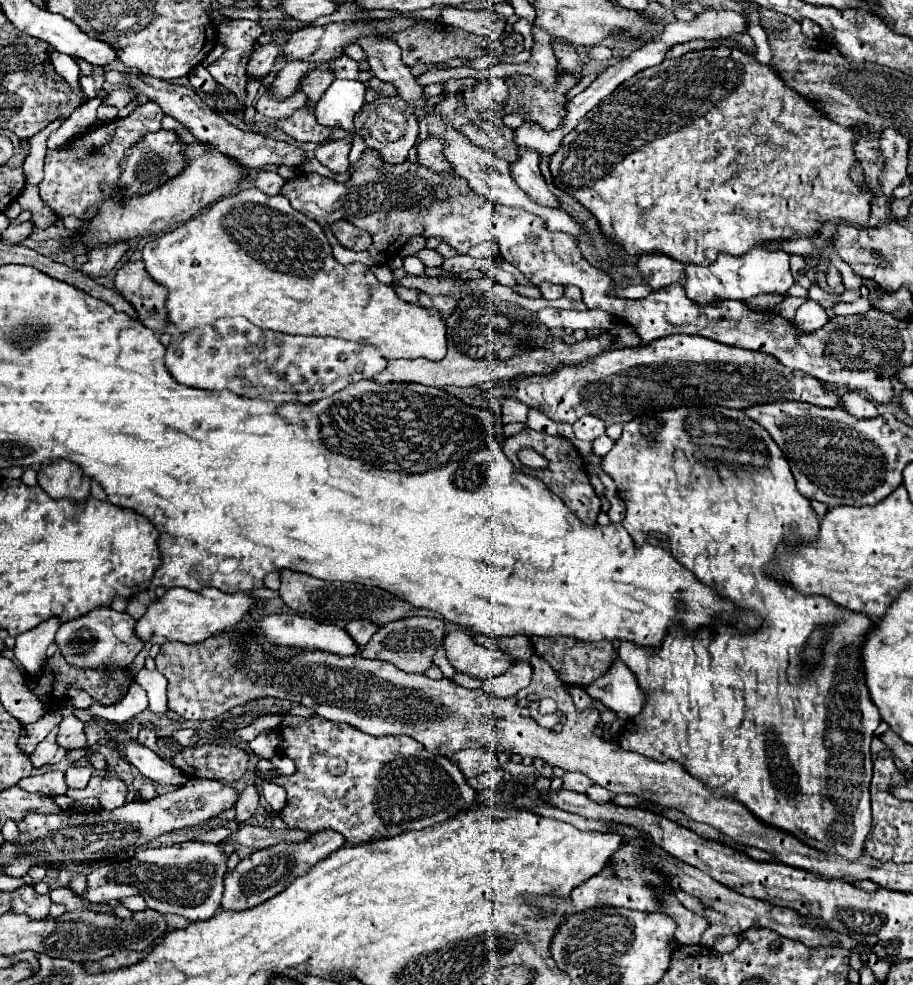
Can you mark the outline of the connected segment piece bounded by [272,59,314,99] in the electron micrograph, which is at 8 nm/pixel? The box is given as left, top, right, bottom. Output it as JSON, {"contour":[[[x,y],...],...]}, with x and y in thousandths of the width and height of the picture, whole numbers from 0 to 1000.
{"contour":[[[315,62],[313,68],[302,76],[298,88],[300,88],[300,94],[304,101],[311,101],[311,98],[318,98],[322,92],[324,92],[324,86],[329,82],[329,78],[342,70],[344,66],[342,64],[335,64],[335,62]]]}

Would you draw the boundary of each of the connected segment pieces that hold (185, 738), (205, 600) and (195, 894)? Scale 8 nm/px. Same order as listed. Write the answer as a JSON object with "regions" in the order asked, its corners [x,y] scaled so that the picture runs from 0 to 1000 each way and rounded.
{"regions":[[[[195,740],[195,742],[191,742],[188,750],[195,752],[199,758],[212,758],[217,754],[217,746],[210,740]]],[[[188,596],[162,614],[160,622],[149,630],[149,645],[156,651],[171,655],[180,655],[184,651],[217,653],[232,647],[234,643],[241,643],[258,635],[258,630],[263,630],[263,626],[272,622],[276,614],[278,610],[272,602],[245,602],[234,596],[223,596],[219,600]]],[[[206,854],[202,858],[156,862],[145,872],[134,874],[112,874],[96,888],[94,913],[103,917],[138,913],[153,909],[160,919],[175,927],[193,927],[206,935],[230,933],[243,913],[248,888],[248,870],[245,864],[234,856],[215,856]]]]}

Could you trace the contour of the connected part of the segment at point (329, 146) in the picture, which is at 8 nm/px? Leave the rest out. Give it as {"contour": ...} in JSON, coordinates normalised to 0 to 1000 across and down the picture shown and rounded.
{"contour":[[[375,141],[375,143],[361,143],[355,145],[346,151],[346,161],[359,170],[364,176],[375,176],[383,170],[381,165],[381,153],[386,149],[383,141]]]}

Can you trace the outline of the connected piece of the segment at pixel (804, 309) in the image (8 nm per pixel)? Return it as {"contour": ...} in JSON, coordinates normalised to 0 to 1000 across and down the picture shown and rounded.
{"contour":[[[883,304],[883,308],[874,312],[872,322],[870,322],[870,330],[881,334],[881,336],[894,336],[905,326],[907,326],[905,316],[894,306],[889,306],[889,304]]]}

